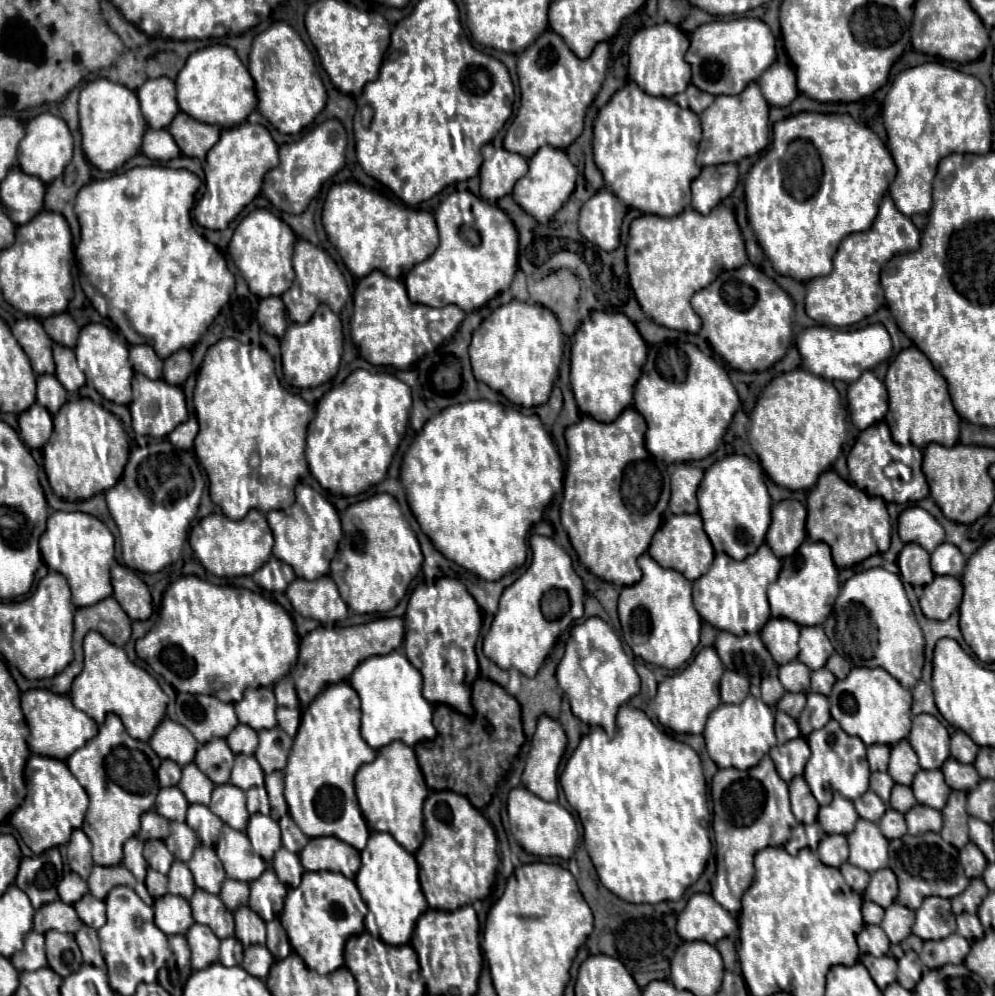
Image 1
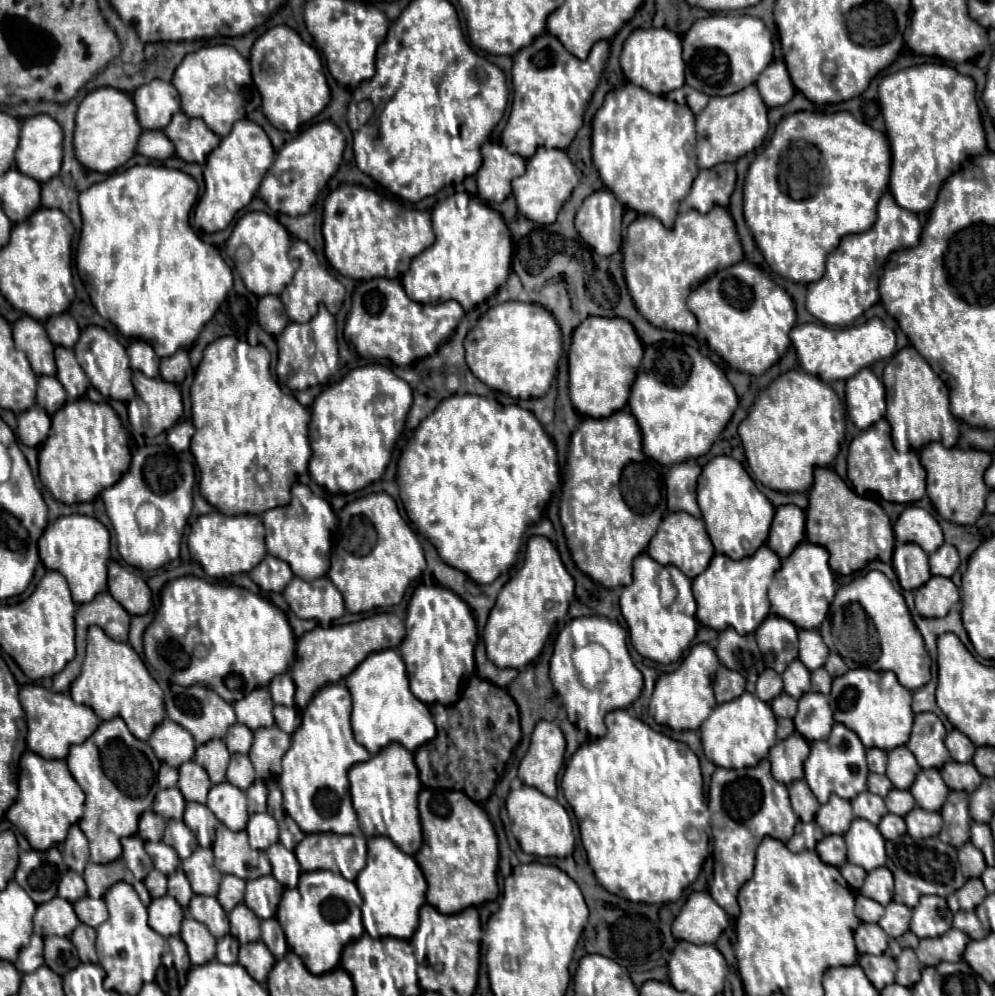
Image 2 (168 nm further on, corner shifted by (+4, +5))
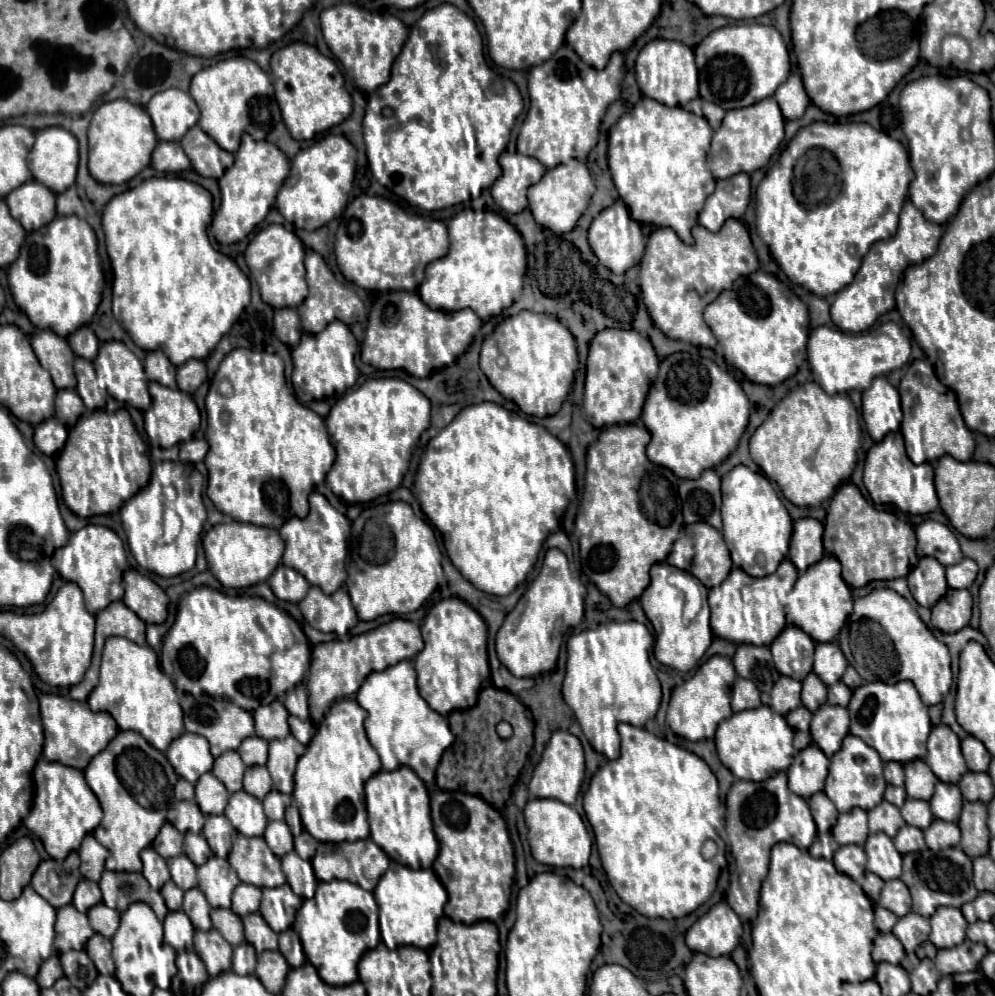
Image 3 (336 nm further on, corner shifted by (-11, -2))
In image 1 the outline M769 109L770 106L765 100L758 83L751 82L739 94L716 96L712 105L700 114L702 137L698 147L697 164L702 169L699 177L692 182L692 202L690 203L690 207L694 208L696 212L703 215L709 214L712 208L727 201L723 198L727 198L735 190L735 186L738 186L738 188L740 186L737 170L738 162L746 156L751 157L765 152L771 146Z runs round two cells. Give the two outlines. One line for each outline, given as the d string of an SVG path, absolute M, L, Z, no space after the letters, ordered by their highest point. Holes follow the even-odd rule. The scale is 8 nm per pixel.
M751 82L736 95L719 95L712 105L700 114L702 137L697 164L701 167L718 164L738 164L746 156L758 155L771 146L770 106L758 83Z
M728 163L702 167L699 177L692 182L690 207L706 215L712 208L727 201L723 198L727 198L735 186L740 186L737 165Z

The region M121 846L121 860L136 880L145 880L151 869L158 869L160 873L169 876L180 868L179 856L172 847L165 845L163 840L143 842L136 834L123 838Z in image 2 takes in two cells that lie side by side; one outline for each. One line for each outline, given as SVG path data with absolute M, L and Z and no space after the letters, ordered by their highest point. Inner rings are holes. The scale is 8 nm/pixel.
M138 834L125 837L121 840L122 854L126 868L135 876L136 880L145 880L149 870L154 869L154 865L146 853L144 842Z
M163 840L157 842L146 841L144 842L146 853L149 854L154 869L158 869L160 873L169 876L174 873L174 870L180 868L179 856L172 847L165 845Z

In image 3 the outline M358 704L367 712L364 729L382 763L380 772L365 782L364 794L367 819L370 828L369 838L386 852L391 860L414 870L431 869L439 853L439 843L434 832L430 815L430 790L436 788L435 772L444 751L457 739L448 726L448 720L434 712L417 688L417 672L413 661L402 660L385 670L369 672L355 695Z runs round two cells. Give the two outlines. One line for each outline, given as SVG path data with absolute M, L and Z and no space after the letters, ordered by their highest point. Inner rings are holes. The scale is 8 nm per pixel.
M402 660L385 670L369 672L355 695L358 704L367 712L364 729L385 772L398 770L402 766L410 768L426 789L433 790L435 772L444 751L457 739L448 726L448 720L434 712L417 688L417 672L413 661Z
M402 766L392 772L380 772L371 776L364 787L367 819L370 828L369 838L386 852L391 860L398 862L414 870L431 869L433 862L439 853L439 843L434 832L433 822L430 815L430 790L419 776L407 766Z

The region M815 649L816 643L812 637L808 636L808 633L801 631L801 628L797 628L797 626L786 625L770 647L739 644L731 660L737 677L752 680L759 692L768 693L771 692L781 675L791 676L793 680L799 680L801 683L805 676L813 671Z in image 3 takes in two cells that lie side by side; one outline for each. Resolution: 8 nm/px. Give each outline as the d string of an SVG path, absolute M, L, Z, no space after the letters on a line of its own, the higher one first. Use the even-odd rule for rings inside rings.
M786 625L769 648L780 675L791 676L801 683L813 671L816 643L801 628Z
M739 644L731 660L737 677L752 680L759 692L771 692L781 676L768 646Z

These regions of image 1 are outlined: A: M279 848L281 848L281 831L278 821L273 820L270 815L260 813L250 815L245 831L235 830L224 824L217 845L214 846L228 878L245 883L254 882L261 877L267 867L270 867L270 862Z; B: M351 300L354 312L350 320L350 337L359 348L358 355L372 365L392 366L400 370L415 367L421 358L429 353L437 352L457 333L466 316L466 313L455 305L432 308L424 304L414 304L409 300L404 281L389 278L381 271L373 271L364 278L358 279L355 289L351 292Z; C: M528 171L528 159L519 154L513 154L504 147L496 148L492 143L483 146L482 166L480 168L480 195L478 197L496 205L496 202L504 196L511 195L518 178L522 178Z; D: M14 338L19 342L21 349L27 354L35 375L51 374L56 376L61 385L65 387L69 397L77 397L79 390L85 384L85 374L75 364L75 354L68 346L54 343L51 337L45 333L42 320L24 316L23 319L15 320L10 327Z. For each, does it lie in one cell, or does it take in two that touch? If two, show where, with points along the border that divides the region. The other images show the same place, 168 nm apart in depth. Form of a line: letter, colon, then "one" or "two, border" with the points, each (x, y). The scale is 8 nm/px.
A: two, border (244, 831), (252, 850), (269, 863)
B: one
C: one
D: two, border (54, 343), (51, 348), (55, 365), (54, 374)

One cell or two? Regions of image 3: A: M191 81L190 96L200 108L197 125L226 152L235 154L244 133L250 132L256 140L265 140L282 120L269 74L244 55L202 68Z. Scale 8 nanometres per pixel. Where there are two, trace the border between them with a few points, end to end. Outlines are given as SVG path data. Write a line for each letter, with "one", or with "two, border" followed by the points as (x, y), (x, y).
A: one

